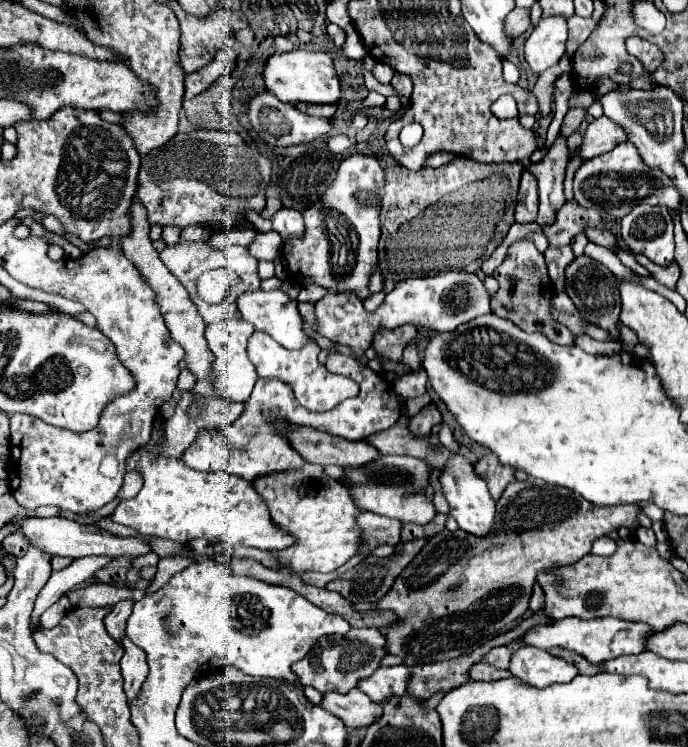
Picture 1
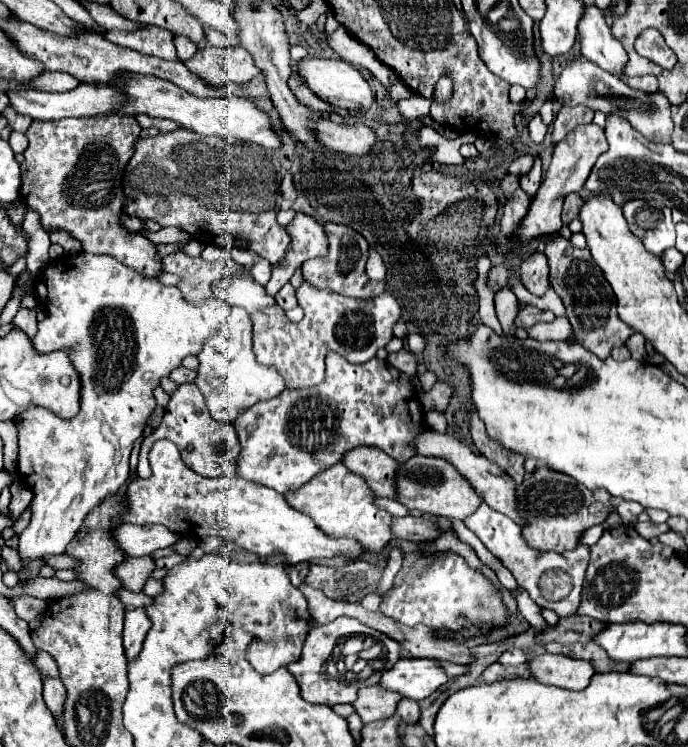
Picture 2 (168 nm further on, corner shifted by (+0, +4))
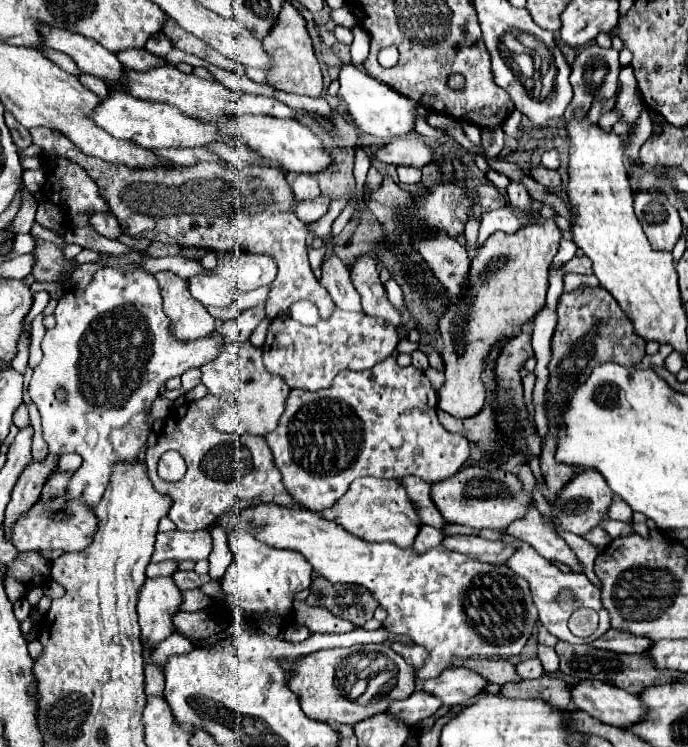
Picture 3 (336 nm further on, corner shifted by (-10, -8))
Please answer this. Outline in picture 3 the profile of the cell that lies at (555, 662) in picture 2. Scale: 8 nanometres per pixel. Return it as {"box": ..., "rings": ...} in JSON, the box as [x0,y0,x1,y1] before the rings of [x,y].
{"box":[570,680,644,726],"rings":[[[584,680],[570,688],[572,704],[600,722],[612,726],[628,726],[644,716],[644,706],[636,694],[630,694],[618,686]]]}

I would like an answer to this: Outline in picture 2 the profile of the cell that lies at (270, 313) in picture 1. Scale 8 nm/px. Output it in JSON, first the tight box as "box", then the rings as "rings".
{"box":[212,276,276,314],"rings":[[[226,276],[224,280],[218,280],[212,286],[212,292],[218,300],[226,302],[228,306],[240,306],[248,314],[276,304],[276,300],[272,296],[268,296],[264,292],[264,288],[260,284],[256,284],[252,278]]]}

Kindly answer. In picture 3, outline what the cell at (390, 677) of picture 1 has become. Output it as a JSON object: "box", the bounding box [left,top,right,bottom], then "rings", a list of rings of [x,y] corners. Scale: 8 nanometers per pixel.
{"box":[422,668,486,706],"rings":[[[448,668],[434,680],[424,680],[422,690],[440,698],[444,706],[462,706],[470,696],[484,690],[486,680],[468,668]]]}

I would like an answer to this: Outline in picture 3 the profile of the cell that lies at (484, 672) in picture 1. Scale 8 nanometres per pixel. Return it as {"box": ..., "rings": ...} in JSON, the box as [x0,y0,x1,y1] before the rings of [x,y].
{"box":[500,676,570,708],"rings":[[[540,676],[536,680],[520,680],[514,684],[504,684],[500,694],[504,698],[542,698],[556,708],[566,708],[570,704],[570,686],[564,680],[552,676]]]}

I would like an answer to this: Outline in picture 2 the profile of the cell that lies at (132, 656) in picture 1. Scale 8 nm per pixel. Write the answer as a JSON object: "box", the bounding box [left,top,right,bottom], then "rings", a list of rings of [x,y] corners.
{"box":[124,608,150,660],"rings":[[[144,608],[128,610],[124,618],[124,648],[126,648],[126,658],[134,660],[140,654],[142,642],[146,638],[146,632],[150,630],[150,618],[146,616]]]}

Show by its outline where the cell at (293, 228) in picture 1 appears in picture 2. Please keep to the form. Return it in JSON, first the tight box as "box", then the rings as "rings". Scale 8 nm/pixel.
{"box":[264,212,328,296],"rings":[[[298,212],[288,226],[288,234],[292,236],[292,244],[284,256],[284,264],[272,270],[272,278],[264,286],[270,296],[274,296],[290,280],[294,270],[300,268],[306,260],[328,254],[328,240],[324,228],[314,218]]]}

